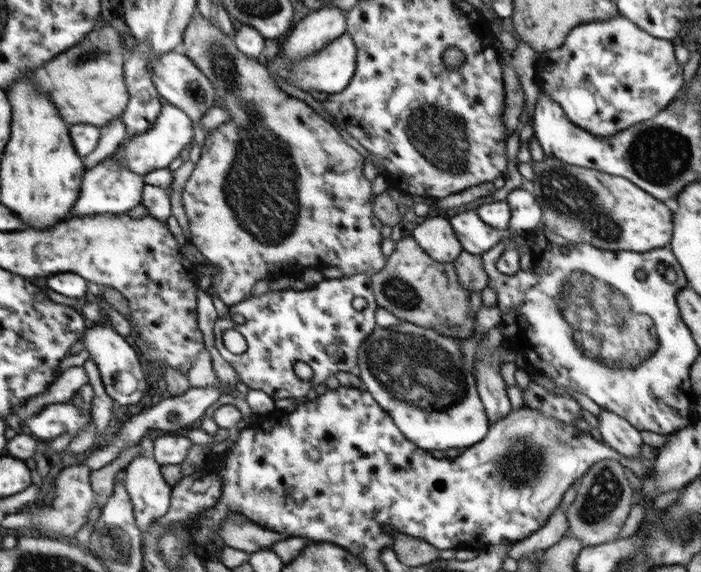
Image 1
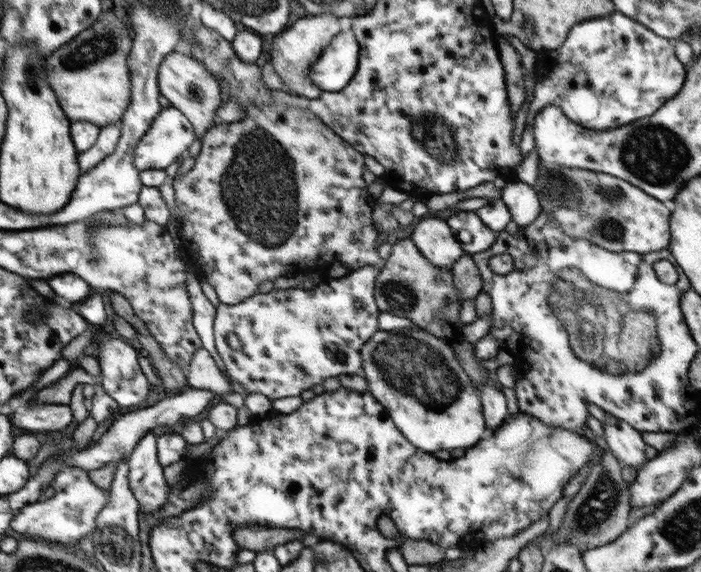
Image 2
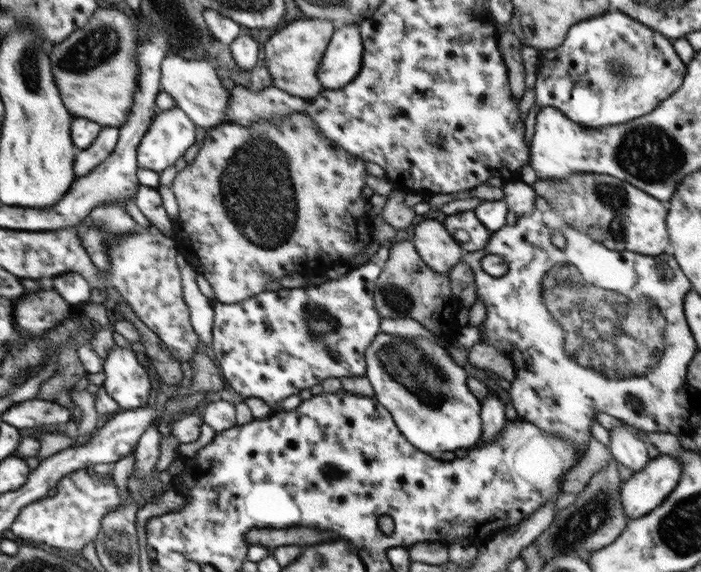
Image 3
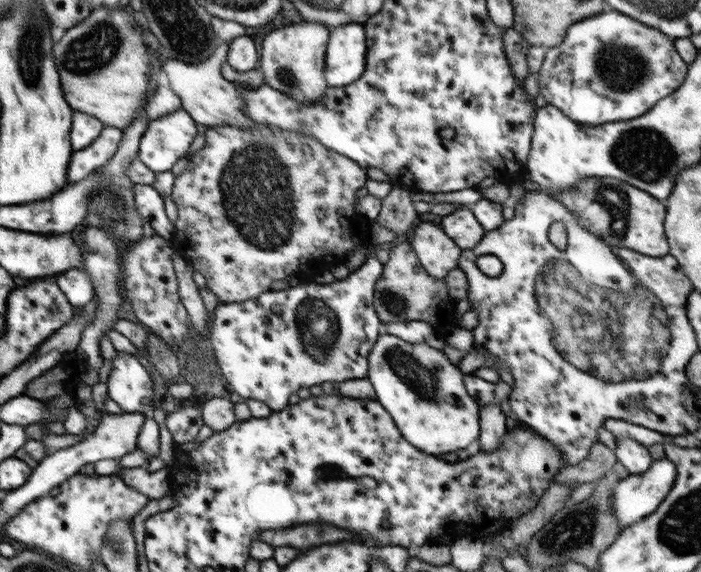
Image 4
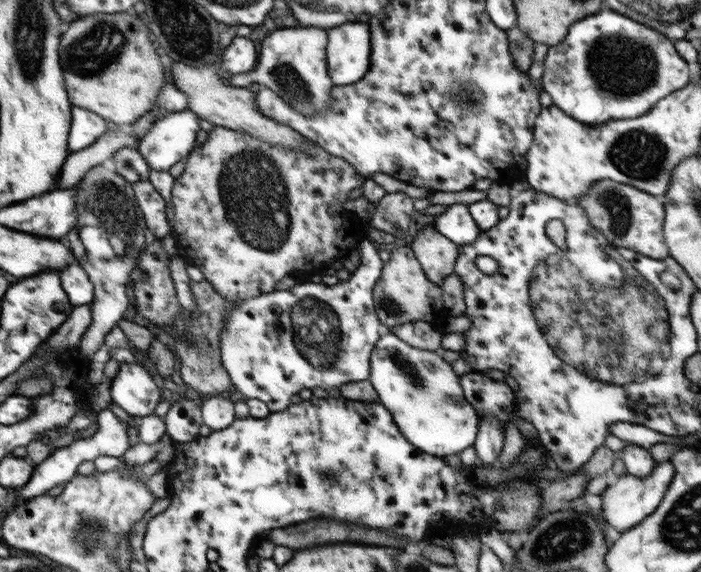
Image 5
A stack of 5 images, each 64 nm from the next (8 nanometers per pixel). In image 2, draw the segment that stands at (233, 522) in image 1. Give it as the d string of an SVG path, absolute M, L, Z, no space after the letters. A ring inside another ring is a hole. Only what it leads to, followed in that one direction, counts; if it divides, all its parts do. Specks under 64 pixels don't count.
M255 524L244 525L244 528L236 528L234 532L234 541L243 549L255 550L257 552L267 551L273 554L275 546L300 540L308 536L306 532L298 529L281 529L281 528L262 528Z

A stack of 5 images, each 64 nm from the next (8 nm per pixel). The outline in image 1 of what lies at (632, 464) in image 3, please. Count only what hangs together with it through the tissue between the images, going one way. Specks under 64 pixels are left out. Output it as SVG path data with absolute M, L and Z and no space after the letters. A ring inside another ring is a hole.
M602 409L597 418L598 430L604 443L630 461L642 458L640 446L643 440L638 429L618 414L605 409Z

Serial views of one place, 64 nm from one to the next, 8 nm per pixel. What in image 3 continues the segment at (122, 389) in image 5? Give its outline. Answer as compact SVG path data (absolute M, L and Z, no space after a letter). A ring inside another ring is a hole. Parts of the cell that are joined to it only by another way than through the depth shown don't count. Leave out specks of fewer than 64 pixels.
M114 344L103 361L106 378L102 386L122 410L147 408L153 387L146 369L136 359L134 348Z

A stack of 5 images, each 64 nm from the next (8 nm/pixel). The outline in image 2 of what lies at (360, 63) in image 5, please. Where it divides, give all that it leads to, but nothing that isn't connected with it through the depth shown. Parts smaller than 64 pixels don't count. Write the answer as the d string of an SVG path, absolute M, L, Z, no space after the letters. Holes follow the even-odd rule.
M352 29L338 32L310 68L310 79L323 91L338 92L358 70L360 45Z

